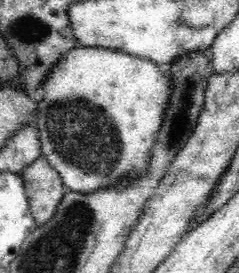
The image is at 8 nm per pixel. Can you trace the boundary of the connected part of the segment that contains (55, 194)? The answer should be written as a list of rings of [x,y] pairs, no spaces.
[[[44,156],[35,159],[20,173],[28,196],[32,216],[37,226],[44,225],[53,218],[66,190],[59,173]]]

